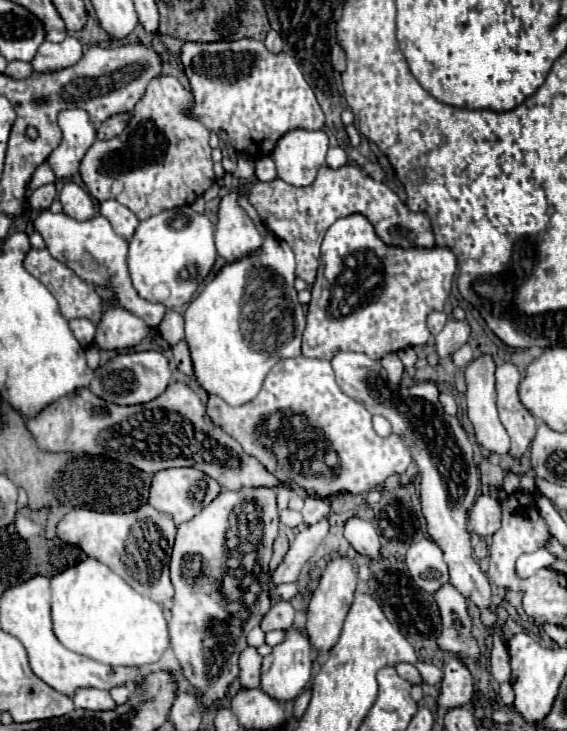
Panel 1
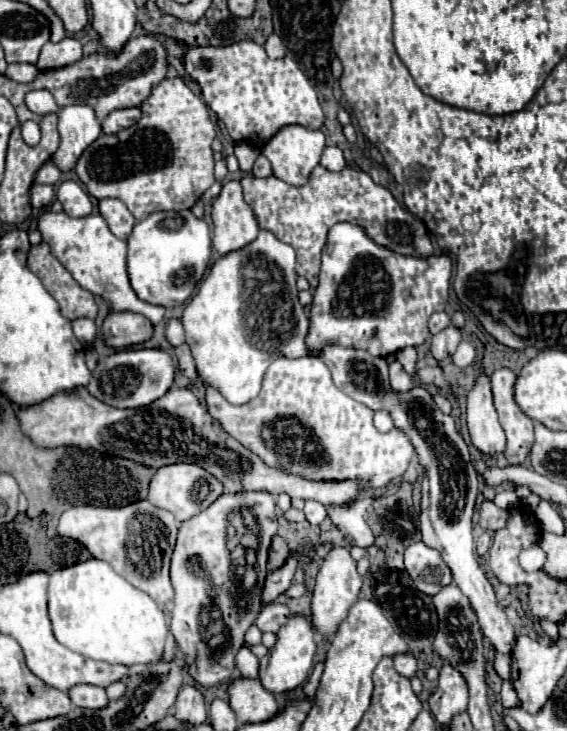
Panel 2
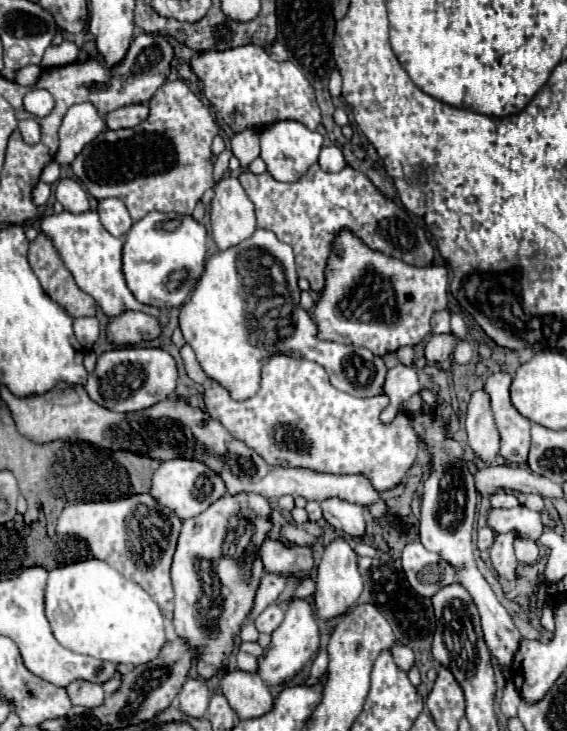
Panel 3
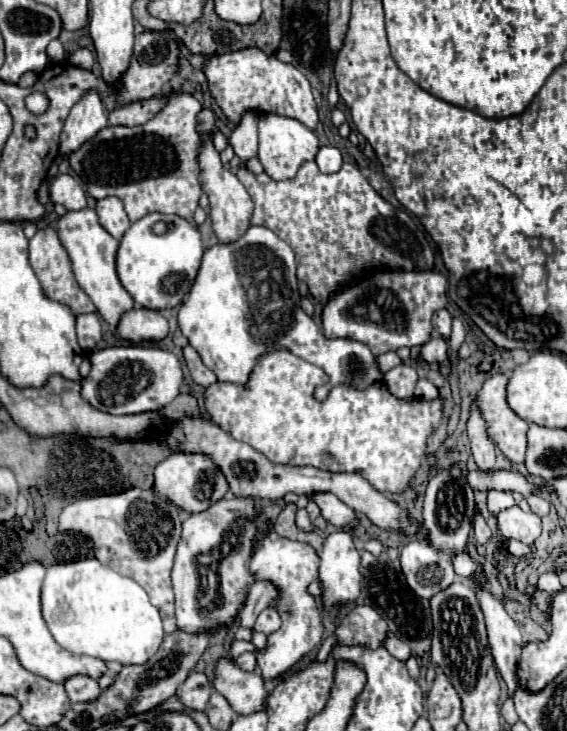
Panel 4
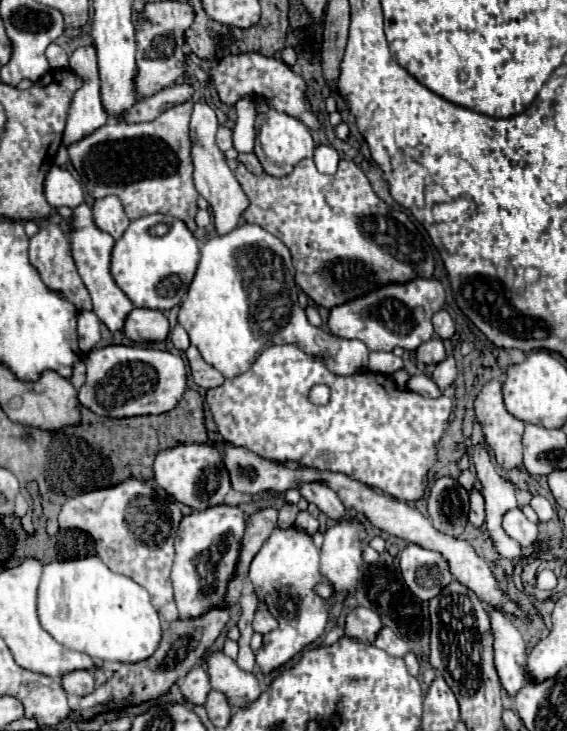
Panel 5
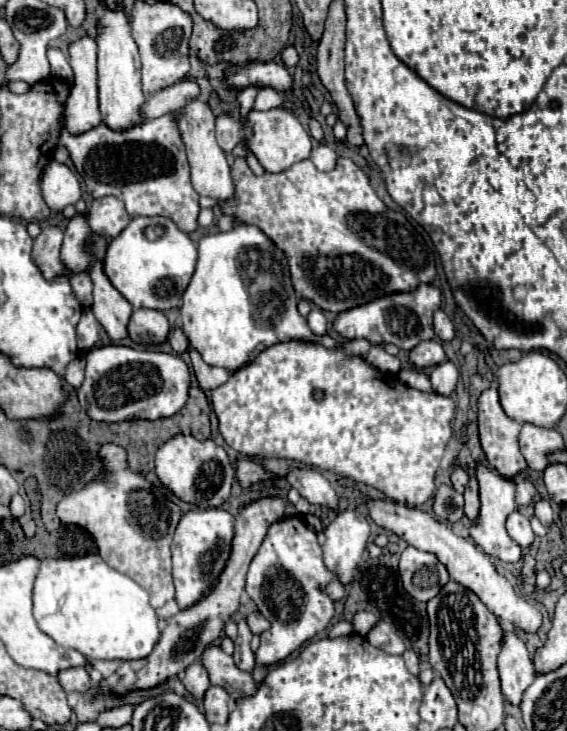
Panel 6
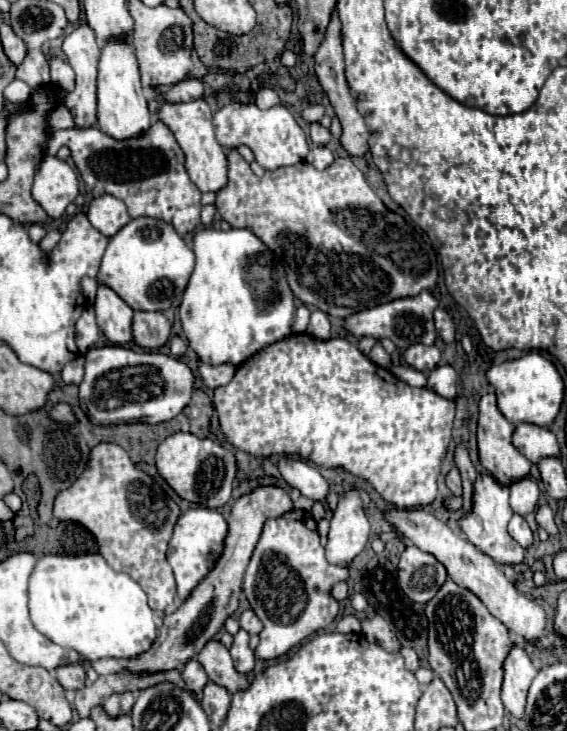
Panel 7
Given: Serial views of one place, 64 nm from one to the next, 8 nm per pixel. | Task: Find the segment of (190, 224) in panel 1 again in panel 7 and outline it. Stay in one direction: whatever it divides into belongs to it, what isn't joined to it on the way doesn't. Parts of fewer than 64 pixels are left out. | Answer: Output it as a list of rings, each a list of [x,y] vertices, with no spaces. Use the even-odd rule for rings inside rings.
[[[134,218],[108,240],[96,282],[112,288],[132,310],[166,310],[180,300],[192,268],[194,252],[170,224]]]

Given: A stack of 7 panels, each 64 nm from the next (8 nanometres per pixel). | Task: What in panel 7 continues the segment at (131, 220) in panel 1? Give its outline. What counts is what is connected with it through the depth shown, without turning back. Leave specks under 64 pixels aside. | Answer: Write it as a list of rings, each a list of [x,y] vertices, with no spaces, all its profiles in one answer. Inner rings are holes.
[[[110,194],[98,196],[88,206],[88,220],[96,230],[100,230],[104,236],[114,236],[128,220],[126,204]]]

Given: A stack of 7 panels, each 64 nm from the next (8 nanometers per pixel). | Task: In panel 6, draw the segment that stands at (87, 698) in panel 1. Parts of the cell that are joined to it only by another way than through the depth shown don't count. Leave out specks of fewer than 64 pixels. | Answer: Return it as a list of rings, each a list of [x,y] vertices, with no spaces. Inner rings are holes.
[[[78,666],[78,668],[66,668],[66,670],[60,670],[58,672],[58,682],[60,686],[66,690],[66,692],[86,692],[92,684],[90,684],[90,676],[86,672],[84,666]]]

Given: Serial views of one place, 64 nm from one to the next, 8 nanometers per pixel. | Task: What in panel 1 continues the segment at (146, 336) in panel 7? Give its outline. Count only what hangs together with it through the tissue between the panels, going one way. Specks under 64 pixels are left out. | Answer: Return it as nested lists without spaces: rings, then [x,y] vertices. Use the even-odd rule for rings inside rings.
[[[112,306],[98,322],[94,344],[104,350],[124,350],[140,344],[150,334],[150,326],[136,314]]]

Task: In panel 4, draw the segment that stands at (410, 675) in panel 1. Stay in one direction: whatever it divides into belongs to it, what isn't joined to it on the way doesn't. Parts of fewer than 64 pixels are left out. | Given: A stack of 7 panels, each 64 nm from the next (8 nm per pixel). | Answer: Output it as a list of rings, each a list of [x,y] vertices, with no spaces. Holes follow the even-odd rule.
[[[392,632],[386,634],[386,640],[382,642],[382,646],[384,646],[394,658],[398,658],[398,660],[402,660],[402,662],[406,662],[408,656],[410,656],[410,646],[408,646],[406,642],[402,642],[400,638],[396,638]]]

